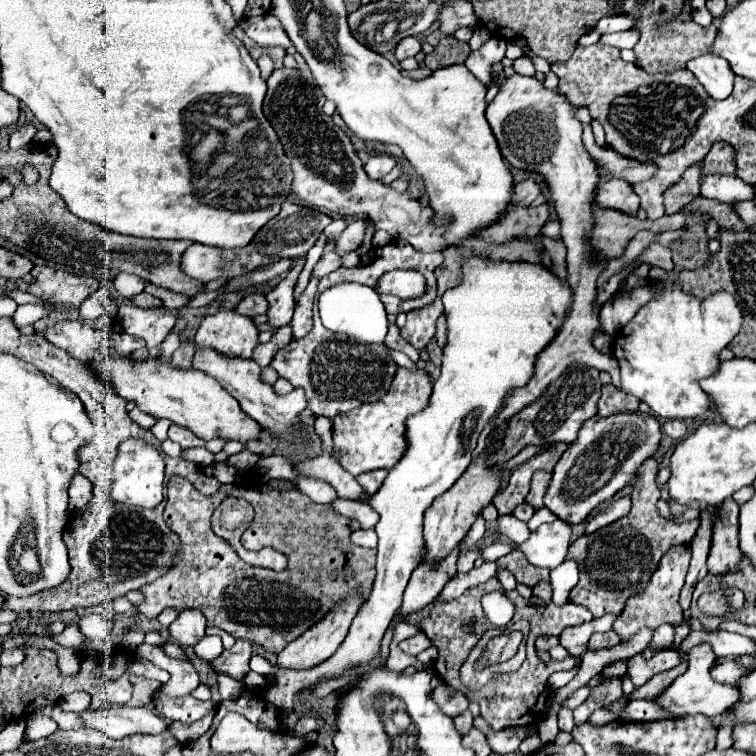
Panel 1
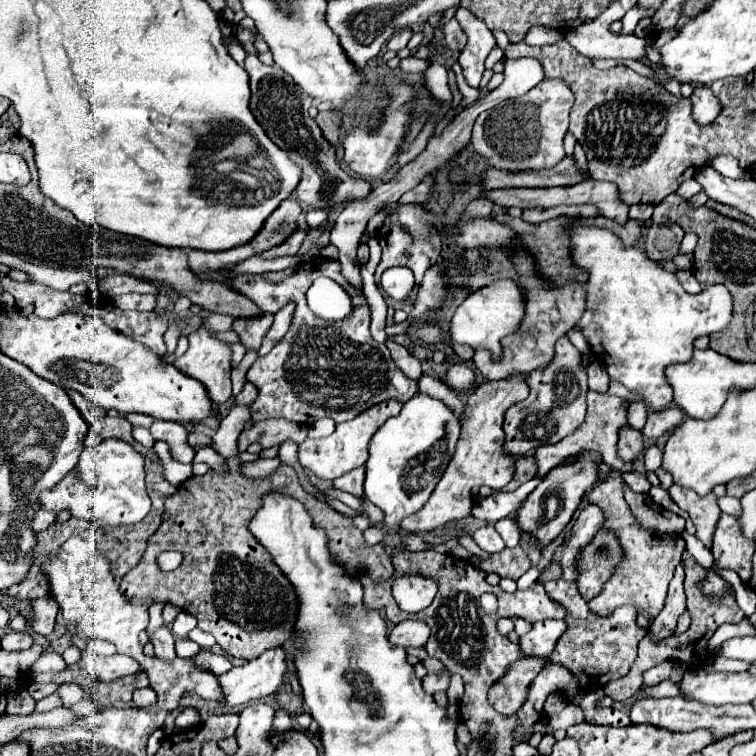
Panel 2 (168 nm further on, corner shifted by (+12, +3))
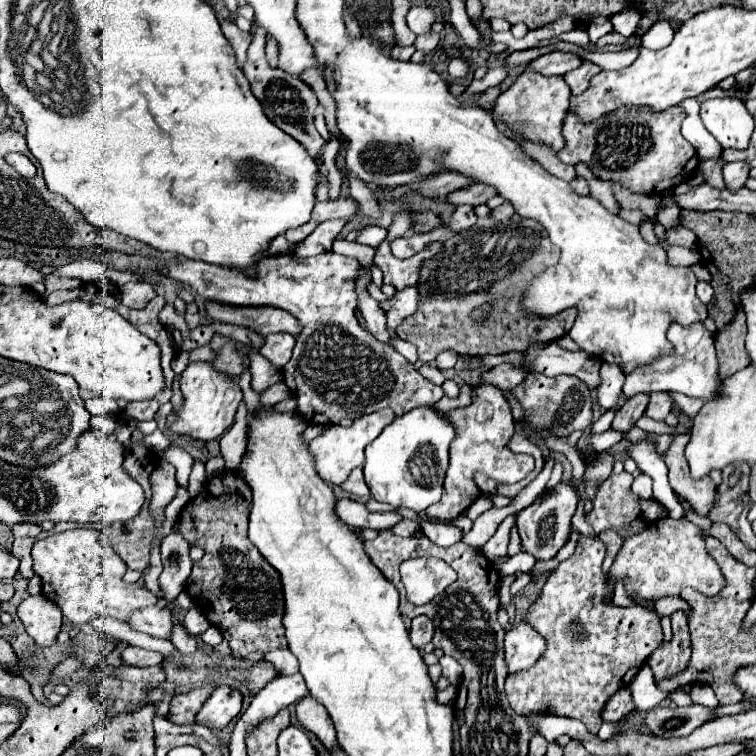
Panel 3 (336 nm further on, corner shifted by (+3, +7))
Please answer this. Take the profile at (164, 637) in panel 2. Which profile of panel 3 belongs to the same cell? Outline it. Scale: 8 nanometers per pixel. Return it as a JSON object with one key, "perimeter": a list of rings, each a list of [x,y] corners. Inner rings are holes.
{"perimeter":[[[149,606],[149,608],[133,612],[129,624],[131,624],[131,628],[135,628],[139,632],[145,632],[149,636],[163,638],[163,640],[169,640],[171,632],[173,632],[171,610],[161,610],[157,606]]]}

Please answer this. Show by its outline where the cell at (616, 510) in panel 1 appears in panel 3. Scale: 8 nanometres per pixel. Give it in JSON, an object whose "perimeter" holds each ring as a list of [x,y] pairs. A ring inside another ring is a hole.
{"perimeter":[[[579,534],[575,552],[549,574],[539,600],[529,608],[525,620],[533,624],[537,632],[541,632],[547,638],[547,650],[537,660],[537,664],[531,666],[529,670],[521,670],[507,676],[505,694],[513,712],[521,716],[527,716],[529,712],[545,712],[545,714],[567,716],[577,720],[581,720],[583,716],[587,718],[593,716],[595,728],[589,728],[589,732],[597,734],[601,726],[601,708],[605,706],[609,696],[625,688],[641,670],[649,654],[663,642],[659,616],[653,610],[647,610],[639,604],[621,608],[605,602],[609,586],[607,586],[607,574],[601,572],[603,558],[605,558],[605,544],[599,540],[599,536]]]}

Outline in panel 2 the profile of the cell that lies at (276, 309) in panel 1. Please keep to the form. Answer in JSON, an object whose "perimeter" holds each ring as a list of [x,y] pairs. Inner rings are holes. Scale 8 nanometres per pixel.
{"perimeter":[[[262,314],[256,320],[242,320],[240,318],[240,320],[234,320],[232,330],[238,334],[238,338],[246,350],[258,350],[264,334],[272,326],[272,320],[274,320],[272,314]]]}

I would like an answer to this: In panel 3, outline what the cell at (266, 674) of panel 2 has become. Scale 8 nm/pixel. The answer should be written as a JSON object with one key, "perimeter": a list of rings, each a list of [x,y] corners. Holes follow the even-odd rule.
{"perimeter":[[[219,684],[197,714],[197,722],[207,728],[225,728],[239,716],[243,708],[243,692],[235,684]]]}

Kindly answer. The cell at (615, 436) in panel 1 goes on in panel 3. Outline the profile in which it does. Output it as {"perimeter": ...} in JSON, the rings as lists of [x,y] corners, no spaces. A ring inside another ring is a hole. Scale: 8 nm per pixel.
{"perimeter":[[[559,482],[553,490],[543,492],[531,506],[517,514],[517,530],[523,542],[523,550],[533,554],[537,560],[551,560],[563,544],[569,540],[571,518],[577,510],[579,496],[575,494],[575,486],[569,482]]]}

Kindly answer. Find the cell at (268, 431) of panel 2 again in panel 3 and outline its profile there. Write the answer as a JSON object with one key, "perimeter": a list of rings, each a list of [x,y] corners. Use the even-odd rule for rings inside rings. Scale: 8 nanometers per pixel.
{"perimeter":[[[225,470],[205,482],[205,488],[187,502],[177,520],[177,532],[191,546],[205,550],[203,558],[193,564],[185,592],[195,608],[201,608],[207,620],[221,630],[223,638],[229,642],[231,656],[235,658],[245,658],[251,652],[267,654],[289,646],[283,628],[285,598],[281,576],[247,538],[249,512],[249,484],[239,472]]]}

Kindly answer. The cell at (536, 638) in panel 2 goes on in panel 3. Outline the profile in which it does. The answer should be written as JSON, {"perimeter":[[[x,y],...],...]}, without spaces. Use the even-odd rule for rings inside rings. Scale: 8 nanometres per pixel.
{"perimeter":[[[519,620],[513,630],[505,634],[505,658],[509,672],[519,672],[531,668],[537,658],[545,652],[547,640],[525,620]]]}

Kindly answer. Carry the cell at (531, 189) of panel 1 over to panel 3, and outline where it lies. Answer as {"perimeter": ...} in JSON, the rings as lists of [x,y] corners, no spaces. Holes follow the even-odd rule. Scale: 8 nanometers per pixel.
{"perimeter":[[[463,204],[463,206],[457,206],[457,210],[453,212],[449,226],[451,226],[455,232],[459,232],[459,230],[471,228],[471,226],[475,224],[475,220],[477,220],[475,208],[469,206],[469,204]]]}

